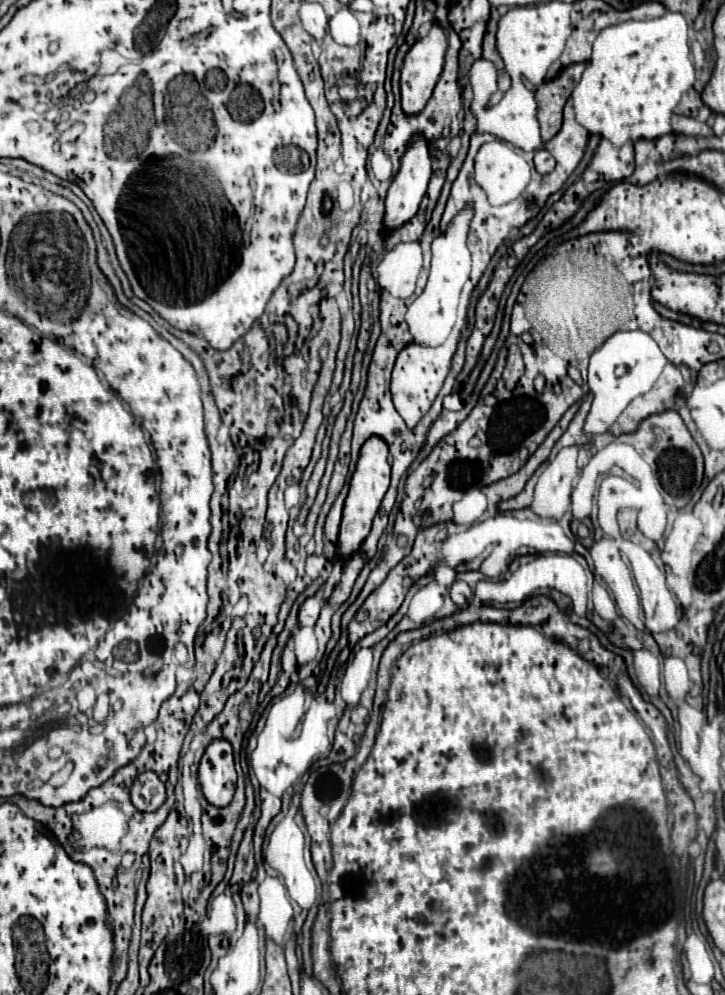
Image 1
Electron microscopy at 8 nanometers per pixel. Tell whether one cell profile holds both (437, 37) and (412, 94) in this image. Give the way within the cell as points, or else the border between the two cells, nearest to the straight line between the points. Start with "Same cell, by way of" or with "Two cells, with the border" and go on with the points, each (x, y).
Same cell, by way of (426, 72)

